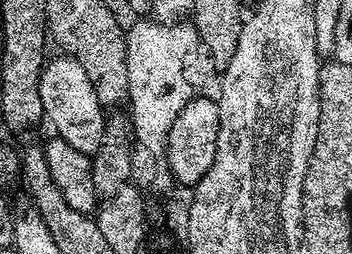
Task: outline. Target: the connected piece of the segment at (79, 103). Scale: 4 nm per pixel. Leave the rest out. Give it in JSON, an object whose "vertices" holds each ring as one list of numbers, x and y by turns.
{"vertices":[[62,57,44,62,43,71,39,74,39,88,41,89,41,105,46,122,55,126,54,134,63,139,77,153,85,153,94,157,103,140,103,130,107,124,105,108,97,97,95,86,90,77,77,65,77,61,70,57]]}

